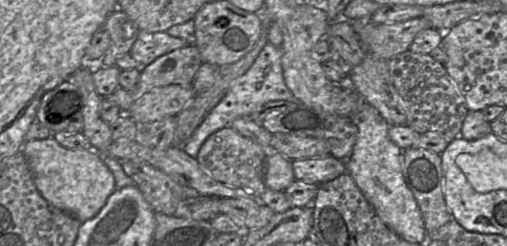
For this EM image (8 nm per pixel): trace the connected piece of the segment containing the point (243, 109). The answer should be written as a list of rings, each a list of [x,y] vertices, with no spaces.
[[[268,42],[252,66],[243,75],[239,76],[231,83],[225,96],[207,114],[204,121],[183,146],[182,150],[190,157],[196,159],[201,146],[207,138],[224,127],[230,127],[235,119],[239,117],[249,117],[259,111],[264,104],[269,102],[297,101],[284,81],[281,65],[282,54],[281,47],[276,47]]]

